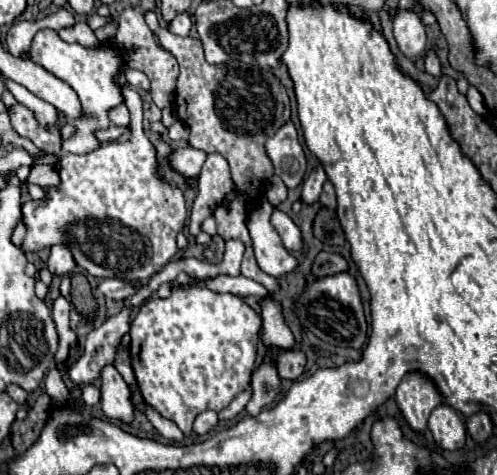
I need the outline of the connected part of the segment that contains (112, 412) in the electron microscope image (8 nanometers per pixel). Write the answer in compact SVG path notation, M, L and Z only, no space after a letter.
M104 365L100 371L100 393L102 393L102 411L110 419L132 421L132 403L130 389L114 365Z

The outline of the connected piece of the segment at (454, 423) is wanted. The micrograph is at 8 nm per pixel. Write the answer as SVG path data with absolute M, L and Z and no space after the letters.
M446 403L438 405L430 419L428 419L428 429L432 431L434 441L444 447L444 449L462 449L466 443L466 429L464 429L464 421L460 419L460 415Z

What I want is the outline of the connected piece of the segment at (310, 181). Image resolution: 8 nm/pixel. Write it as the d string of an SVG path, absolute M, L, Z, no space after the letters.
M318 165L302 183L302 199L306 203L316 203L318 197L320 197L320 191L322 191L322 185L326 181L326 173L324 173L324 167Z

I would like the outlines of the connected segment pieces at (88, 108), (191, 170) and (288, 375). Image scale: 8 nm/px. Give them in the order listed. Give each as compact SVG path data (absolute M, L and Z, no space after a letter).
M38 31L36 33L32 47L30 47L30 59L36 65L50 71L52 75L56 75L58 79L66 81L76 91L76 95L80 97L80 103L82 103L84 115L72 121L76 133L72 137L64 139L64 143L62 143L64 153L86 155L100 147L100 141L94 137L94 133L102 127L110 127L108 111L124 103L122 89L116 83L116 79L120 75L122 65L126 65L126 55L128 53L124 49L116 49L112 43L100 43L96 47L82 47L78 43L62 41L56 31Z
M186 147L186 149L176 149L172 153L170 165L194 185L196 175L200 175L200 167L204 165L204 159L206 159L204 151L198 151L194 147Z
M280 349L276 355L274 355L274 363L278 367L278 375L282 379L298 379L304 371L304 365L306 365L306 353L302 349L296 349L296 351L284 351Z

